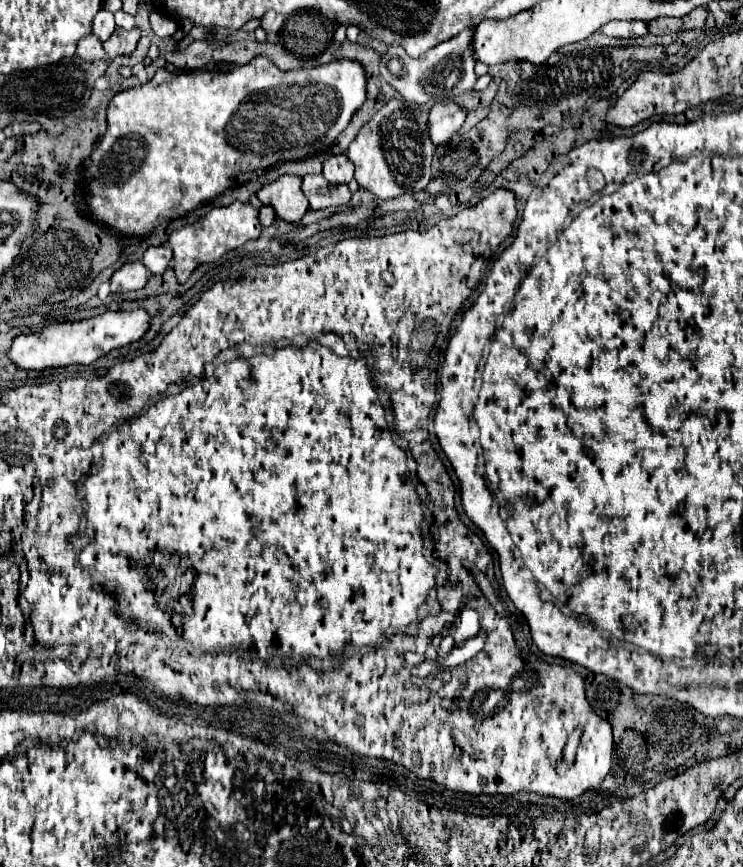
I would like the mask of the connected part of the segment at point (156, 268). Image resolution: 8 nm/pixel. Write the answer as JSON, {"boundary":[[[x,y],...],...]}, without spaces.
{"boundary":[[[168,244],[162,246],[150,246],[144,252],[144,264],[152,274],[162,274],[172,260],[172,248]]]}

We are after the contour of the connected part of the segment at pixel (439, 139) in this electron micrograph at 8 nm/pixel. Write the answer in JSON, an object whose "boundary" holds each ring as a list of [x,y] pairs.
{"boundary":[[[436,102],[430,110],[430,138],[436,146],[450,140],[466,120],[466,108],[456,102]]]}

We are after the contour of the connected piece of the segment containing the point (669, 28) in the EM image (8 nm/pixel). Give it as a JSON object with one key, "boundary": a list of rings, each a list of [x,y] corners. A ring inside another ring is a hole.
{"boundary":[[[656,18],[656,22],[648,22],[648,30],[652,34],[668,34],[682,30],[682,18]]]}

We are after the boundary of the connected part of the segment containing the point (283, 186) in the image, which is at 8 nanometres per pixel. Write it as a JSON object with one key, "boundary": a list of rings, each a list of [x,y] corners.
{"boundary":[[[280,176],[276,182],[264,184],[256,196],[262,204],[268,204],[276,210],[278,218],[286,222],[298,222],[308,210],[308,198],[300,188],[300,176]]]}

